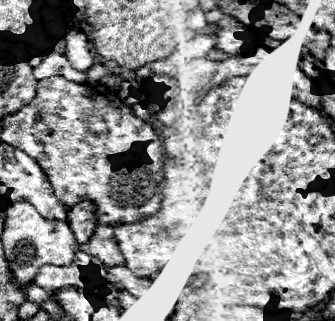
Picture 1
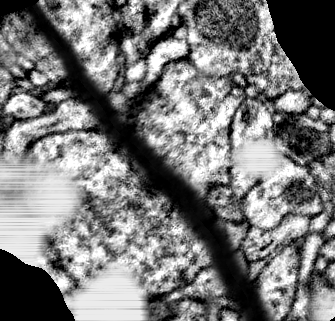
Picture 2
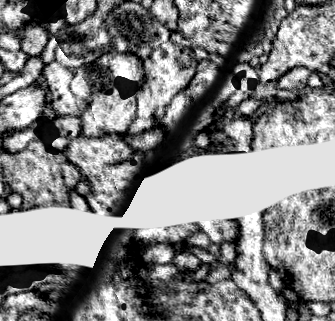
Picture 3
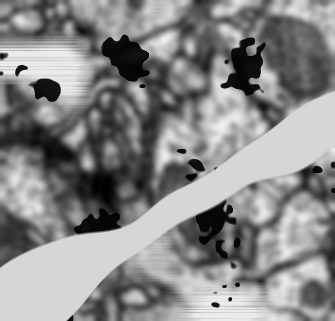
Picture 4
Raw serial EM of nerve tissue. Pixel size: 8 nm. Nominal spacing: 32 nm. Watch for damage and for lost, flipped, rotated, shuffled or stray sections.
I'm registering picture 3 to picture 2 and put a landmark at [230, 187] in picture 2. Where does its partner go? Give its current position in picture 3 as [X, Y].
[151, 125]

